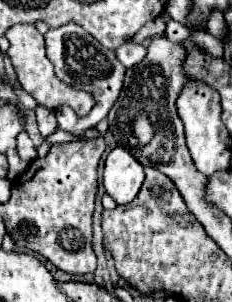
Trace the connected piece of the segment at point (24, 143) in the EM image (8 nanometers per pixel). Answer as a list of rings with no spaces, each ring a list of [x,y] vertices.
[[[26,132],[17,136],[17,152],[20,158],[28,163],[37,158],[37,149]]]

